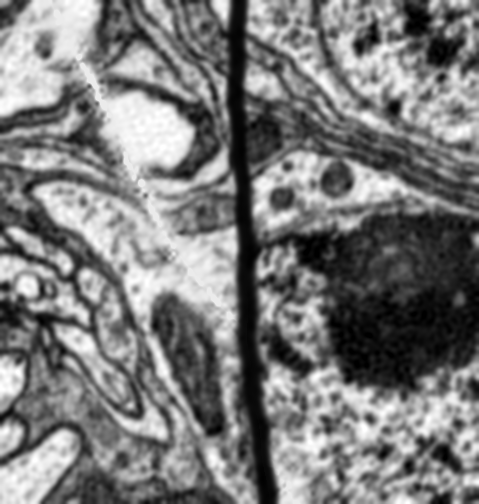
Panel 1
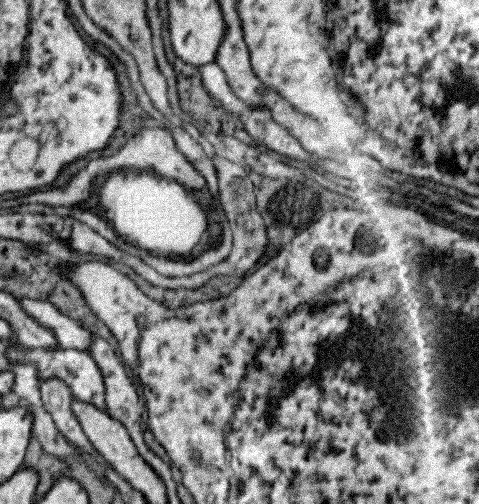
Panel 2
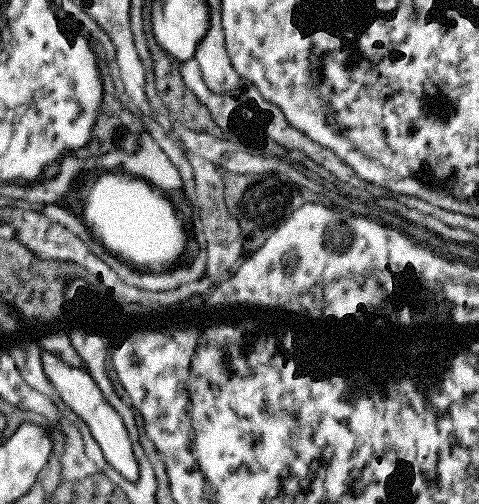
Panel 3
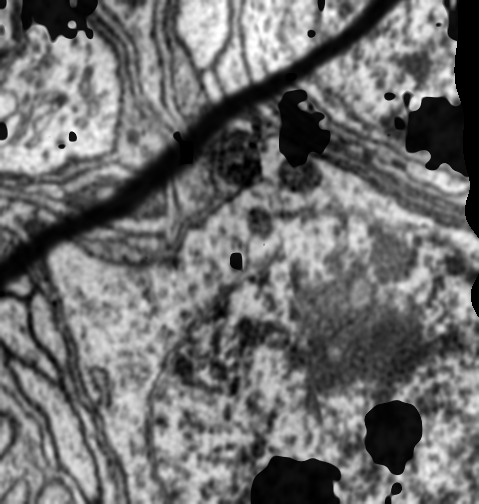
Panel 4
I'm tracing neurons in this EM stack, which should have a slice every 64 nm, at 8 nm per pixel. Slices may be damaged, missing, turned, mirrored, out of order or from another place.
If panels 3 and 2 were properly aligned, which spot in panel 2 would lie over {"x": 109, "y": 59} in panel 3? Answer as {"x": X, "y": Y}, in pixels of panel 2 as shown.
{"x": 138, "y": 72}

